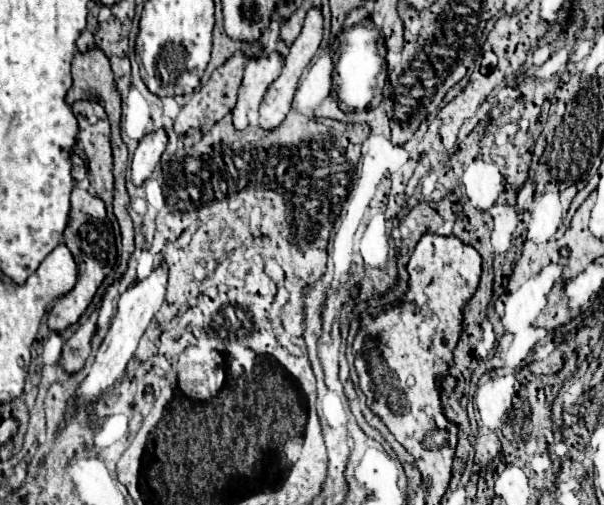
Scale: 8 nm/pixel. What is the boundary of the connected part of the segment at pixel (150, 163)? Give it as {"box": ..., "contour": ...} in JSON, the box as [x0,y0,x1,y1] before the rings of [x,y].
{"box":[131,129,169,185],"contour":[[[157,129],[139,141],[139,147],[131,159],[131,177],[135,185],[141,185],[153,173],[167,147],[167,141],[169,137],[165,129]]]}

